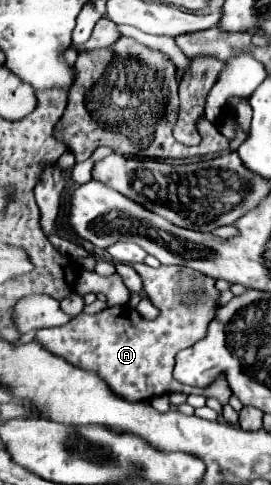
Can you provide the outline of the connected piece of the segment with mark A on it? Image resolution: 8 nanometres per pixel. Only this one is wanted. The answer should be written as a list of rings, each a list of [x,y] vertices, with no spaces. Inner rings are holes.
[[[133,264],[133,268],[141,276],[145,292],[161,310],[159,318],[147,322],[129,304],[105,308],[97,314],[81,312],[65,326],[37,330],[35,342],[39,342],[51,354],[65,358],[73,366],[83,366],[85,370],[95,372],[107,386],[111,386],[111,390],[115,390],[117,396],[127,402],[141,402],[169,392],[183,392],[217,398],[223,406],[229,404],[231,390],[227,390],[227,382],[223,382],[223,378],[209,388],[191,388],[173,378],[175,354],[203,338],[207,332],[207,322],[217,310],[215,300],[219,290],[215,288],[215,296],[209,296],[195,276],[183,272],[183,266],[151,268],[147,264]]]

